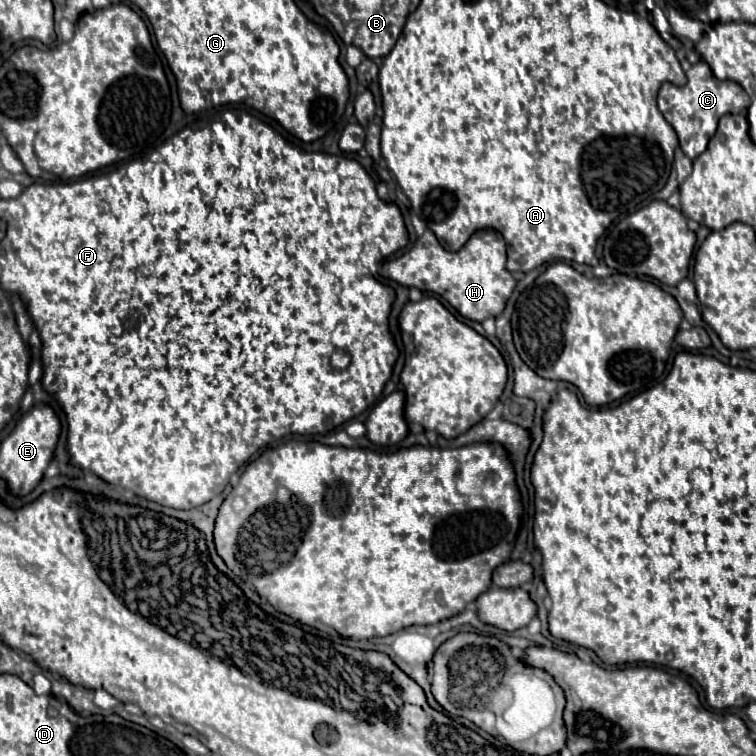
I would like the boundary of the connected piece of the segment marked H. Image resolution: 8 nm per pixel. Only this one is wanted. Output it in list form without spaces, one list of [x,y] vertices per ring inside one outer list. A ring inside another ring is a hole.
[[[425,231],[405,255],[385,261],[379,275],[399,285],[439,295],[465,319],[479,323],[487,317],[497,317],[515,287],[513,275],[505,269],[505,239],[497,231],[477,231],[457,253],[445,251],[437,237]]]

